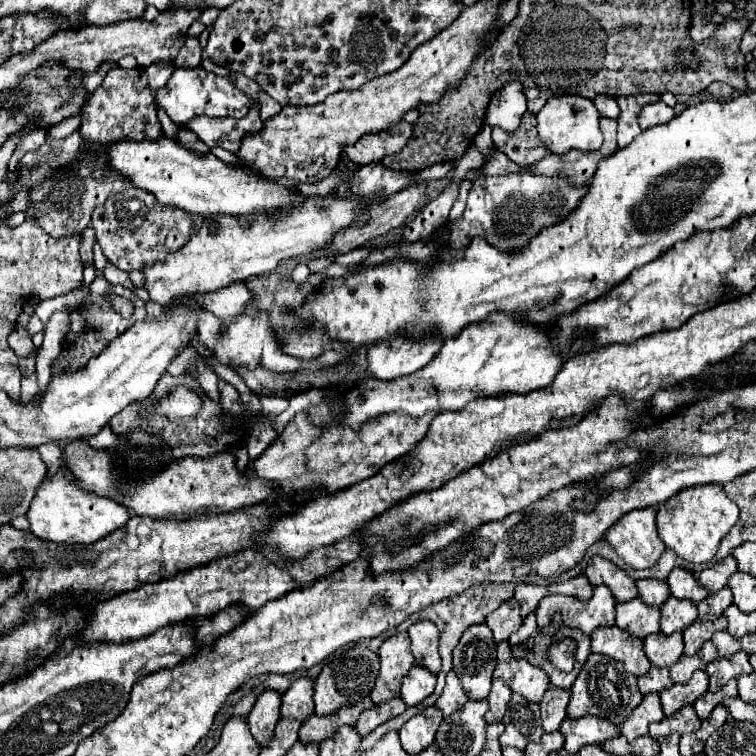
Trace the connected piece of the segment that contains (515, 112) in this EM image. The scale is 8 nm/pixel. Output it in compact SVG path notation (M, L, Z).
M509 82L491 96L485 122L493 128L497 126L505 132L515 132L521 122L521 116L527 112L525 104L527 100L523 94L523 86L519 82Z

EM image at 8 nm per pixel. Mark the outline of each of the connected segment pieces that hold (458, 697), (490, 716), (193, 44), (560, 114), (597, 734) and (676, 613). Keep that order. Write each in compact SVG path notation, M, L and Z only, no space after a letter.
M455 672L447 674L447 684L443 694L439 696L439 700L435 702L435 708L439 708L443 712L443 716L451 716L451 712L459 710L465 702L467 702L467 694L463 692L463 686L459 682L459 678L455 676Z
M495 680L495 682L493 682L493 688L491 688L489 696L487 696L487 702L489 702L489 710L487 710L487 714L485 714L487 724L501 722L509 698L511 698L511 690L509 690L501 680Z
M197 38L185 40L185 44L177 56L177 66L183 66L183 68L199 68L201 66L201 46L199 46Z
M561 96L551 98L537 114L537 130L539 138L547 146L551 154L565 154L573 148L577 150L597 150L603 142L603 134L599 130L599 110L595 104L583 96Z
M595 716L583 718L565 718L559 726L559 732L565 736L565 750L569 754L579 752L581 746L601 744L611 736L619 736L619 728L607 720L599 720Z
M671 596L661 606L661 632L663 634L681 632L689 624L693 624L695 618L697 618L697 608L695 608L693 602L677 600L677 598Z

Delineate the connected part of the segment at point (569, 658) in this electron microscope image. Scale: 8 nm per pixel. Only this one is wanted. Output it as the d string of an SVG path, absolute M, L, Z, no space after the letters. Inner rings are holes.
M559 638L547 650L549 661L559 670L568 672L575 662L575 640L573 638Z

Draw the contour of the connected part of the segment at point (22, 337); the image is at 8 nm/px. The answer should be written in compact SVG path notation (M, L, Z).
M17 326L11 336L9 336L9 344L15 350L15 354L19 358L27 358L27 356L37 356L37 348L31 340L31 336L27 334L27 330L23 326Z

